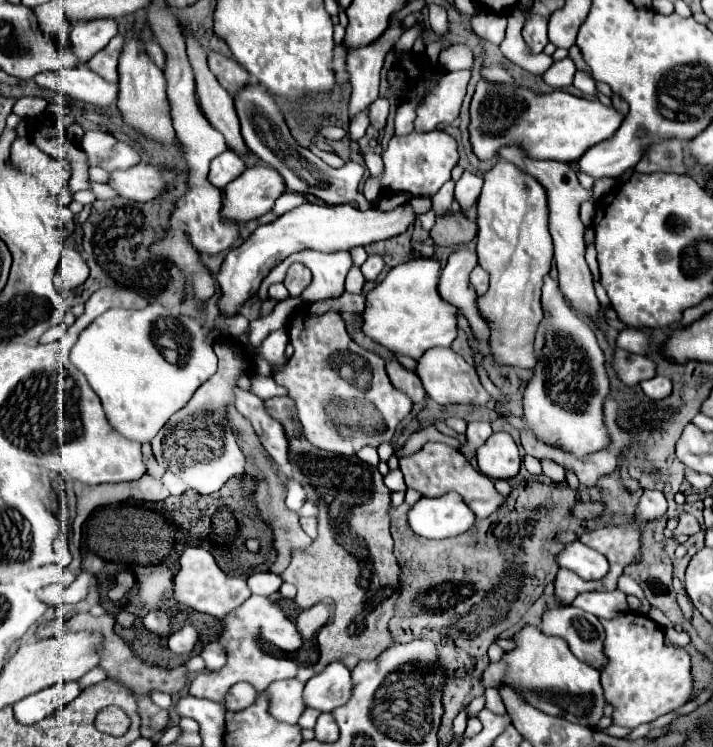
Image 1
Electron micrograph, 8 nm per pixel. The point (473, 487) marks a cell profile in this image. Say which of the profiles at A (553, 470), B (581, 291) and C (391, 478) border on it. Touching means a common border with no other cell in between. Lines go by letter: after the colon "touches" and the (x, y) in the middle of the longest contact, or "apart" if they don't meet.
A: apart
B: apart
C: touches (403, 477)

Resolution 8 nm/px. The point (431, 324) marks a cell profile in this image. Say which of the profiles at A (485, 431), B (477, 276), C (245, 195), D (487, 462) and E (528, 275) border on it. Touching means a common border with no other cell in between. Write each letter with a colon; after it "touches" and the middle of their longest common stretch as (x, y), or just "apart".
A: apart
B: apart
C: apart
D: apart
E: apart

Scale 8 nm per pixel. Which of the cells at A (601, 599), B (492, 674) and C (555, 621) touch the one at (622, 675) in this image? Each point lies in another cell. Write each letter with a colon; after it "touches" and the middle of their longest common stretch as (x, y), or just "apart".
A: touches (616, 616)
B: touches (602, 688)
C: touches (603, 644)

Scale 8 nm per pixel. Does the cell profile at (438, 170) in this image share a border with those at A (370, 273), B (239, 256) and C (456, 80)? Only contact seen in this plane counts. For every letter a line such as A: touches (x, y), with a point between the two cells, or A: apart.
A: apart
B: touches (421, 195)
C: touches (428, 131)

